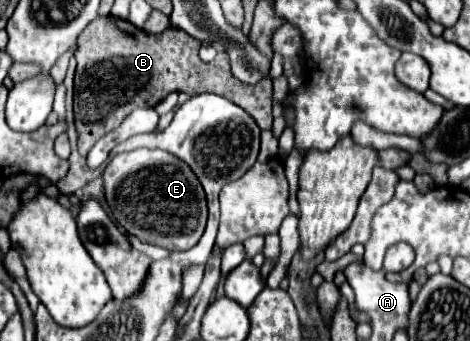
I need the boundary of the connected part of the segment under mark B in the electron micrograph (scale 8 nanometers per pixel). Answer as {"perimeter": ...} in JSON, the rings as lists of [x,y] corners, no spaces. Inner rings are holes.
{"perimeter":[[[106,16],[96,18],[86,26],[86,30],[78,38],[78,50],[74,54],[78,68],[74,78],[74,116],[76,116],[76,130],[78,130],[78,148],[80,154],[88,154],[88,150],[102,138],[106,132],[118,128],[122,120],[136,108],[154,108],[162,102],[170,92],[186,92],[188,96],[198,96],[202,92],[214,92],[224,96],[244,108],[260,126],[260,130],[272,128],[272,82],[262,80],[258,86],[246,86],[236,82],[230,72],[228,54],[222,52],[222,64],[206,64],[198,56],[198,40],[178,28],[168,28],[160,36],[150,36],[144,30],[132,26],[126,20]]]}

